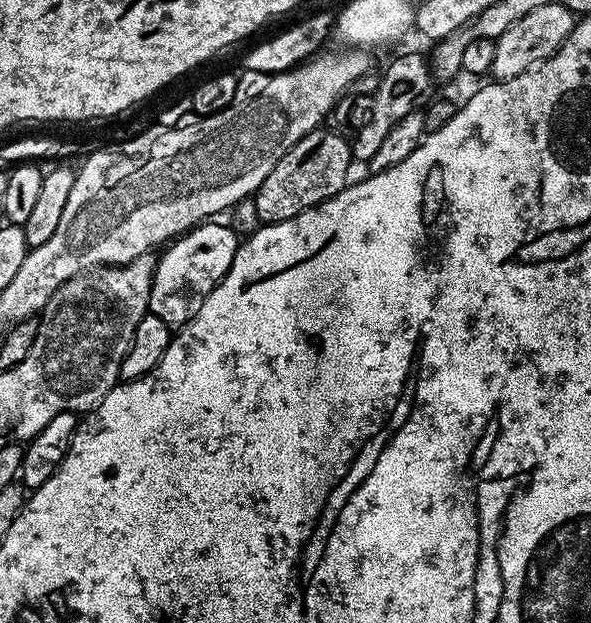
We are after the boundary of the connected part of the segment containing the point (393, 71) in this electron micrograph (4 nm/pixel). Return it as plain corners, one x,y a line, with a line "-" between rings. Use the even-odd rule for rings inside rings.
399,54
387,66
387,71
382,72
379,79
379,87
370,97
366,99
367,111
363,114
363,119
359,122
359,127
355,130
355,138
350,139
351,157
356,163
365,164
377,152
377,148
381,148
381,144
385,140
385,136
392,130
393,124
397,124
397,120
401,120
401,116
409,116
409,112
413,112
416,108
422,107
424,103
432,97
431,86
433,87
433,79
431,76
431,67
428,59
423,58
419,54

